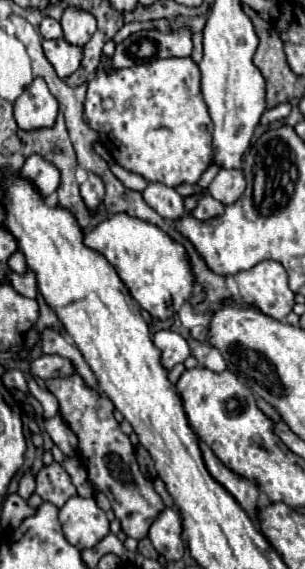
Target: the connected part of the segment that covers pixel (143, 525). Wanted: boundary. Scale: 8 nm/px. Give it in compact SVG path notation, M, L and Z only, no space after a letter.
M74 373L74 377L68 379L58 379L58 377L46 379L46 389L58 399L62 419L78 435L80 459L84 461L88 477L96 489L108 495L112 511L122 525L122 531L136 541L148 537L150 525L164 511L166 505L160 499L160 495L154 491L152 481L142 475L134 457L134 447L130 443L130 437L120 429L118 421L112 415L114 411L112 401L106 395L98 395L92 389L88 389L78 373Z

